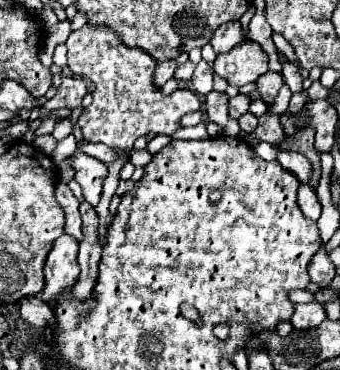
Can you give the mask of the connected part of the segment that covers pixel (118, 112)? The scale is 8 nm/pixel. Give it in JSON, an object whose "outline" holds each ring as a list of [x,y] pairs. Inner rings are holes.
{"outline":[[[86,24],[68,36],[66,46],[70,72],[84,74],[94,82],[94,100],[82,110],[78,120],[84,140],[88,142],[102,142],[118,150],[130,150],[136,138],[148,132],[174,134],[182,128],[182,116],[202,110],[204,106],[202,98],[188,88],[174,90],[166,96],[154,82],[158,62],[142,48],[126,46],[110,26]]]}

